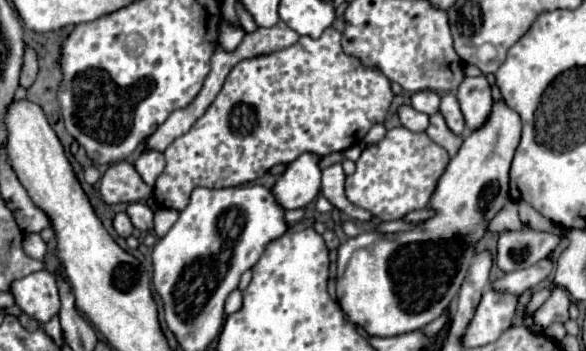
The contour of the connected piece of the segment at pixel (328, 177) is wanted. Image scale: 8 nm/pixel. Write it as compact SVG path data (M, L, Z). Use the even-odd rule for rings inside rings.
M333 164L323 170L323 180L321 180L321 194L335 206L335 208L345 208L351 206L351 202L345 198L343 192L345 184L345 172L341 164Z

